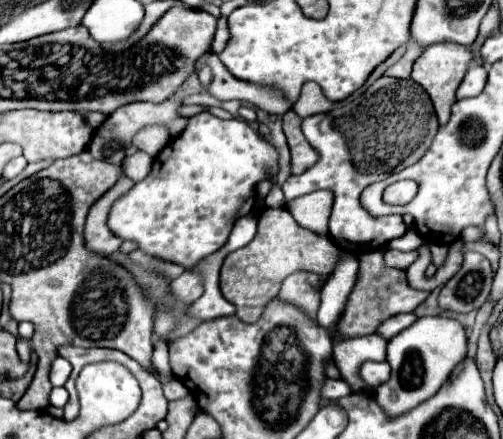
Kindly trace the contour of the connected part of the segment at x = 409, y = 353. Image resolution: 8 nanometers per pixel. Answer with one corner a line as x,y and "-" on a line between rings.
444,316
418,318
388,342
388,364
392,366
392,376
374,390
378,404
388,416
400,416
434,396
448,380
454,366
464,360
466,344
466,332
458,320

